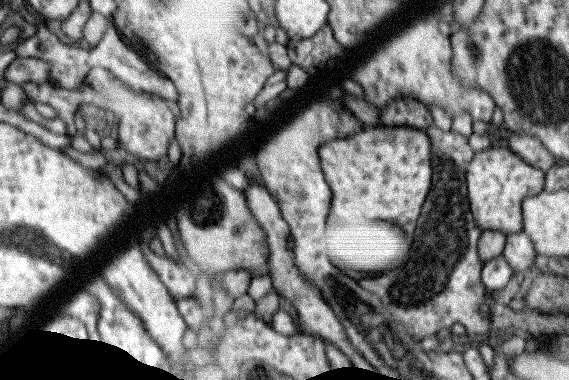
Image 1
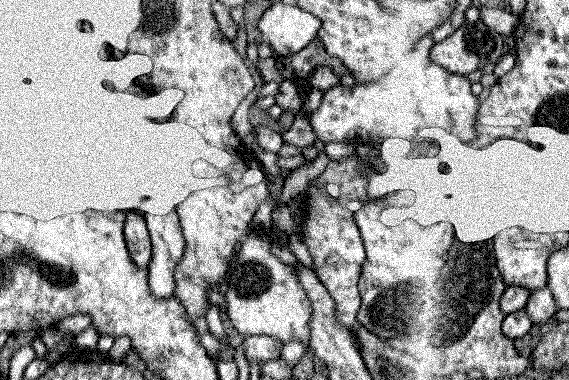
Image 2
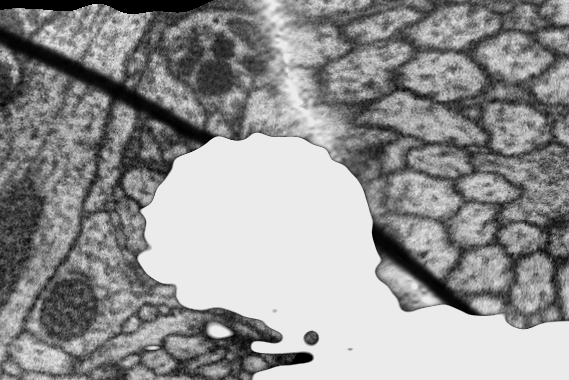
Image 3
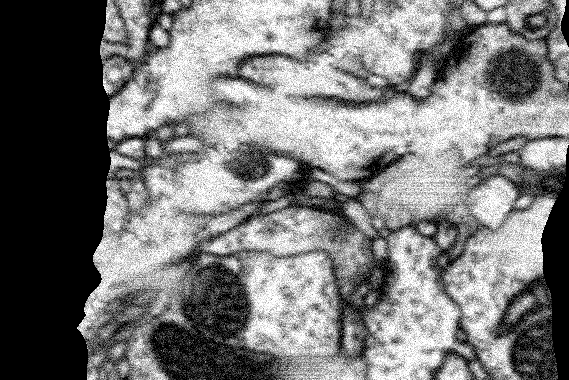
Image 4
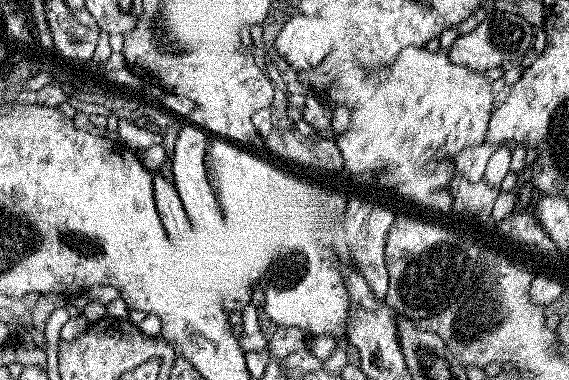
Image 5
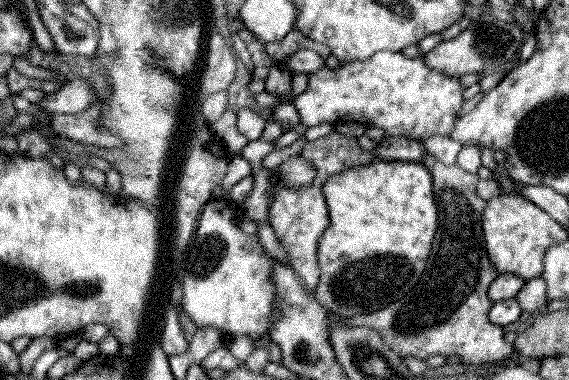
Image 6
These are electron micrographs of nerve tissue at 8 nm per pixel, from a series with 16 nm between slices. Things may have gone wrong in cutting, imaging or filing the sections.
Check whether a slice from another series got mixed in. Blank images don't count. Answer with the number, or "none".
3

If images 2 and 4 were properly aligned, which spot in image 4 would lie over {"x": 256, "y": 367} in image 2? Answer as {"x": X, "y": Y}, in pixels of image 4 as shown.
{"x": 140, "y": 177}

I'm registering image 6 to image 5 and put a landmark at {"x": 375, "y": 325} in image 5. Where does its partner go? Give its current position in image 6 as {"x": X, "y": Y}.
{"x": 300, "y": 321}

